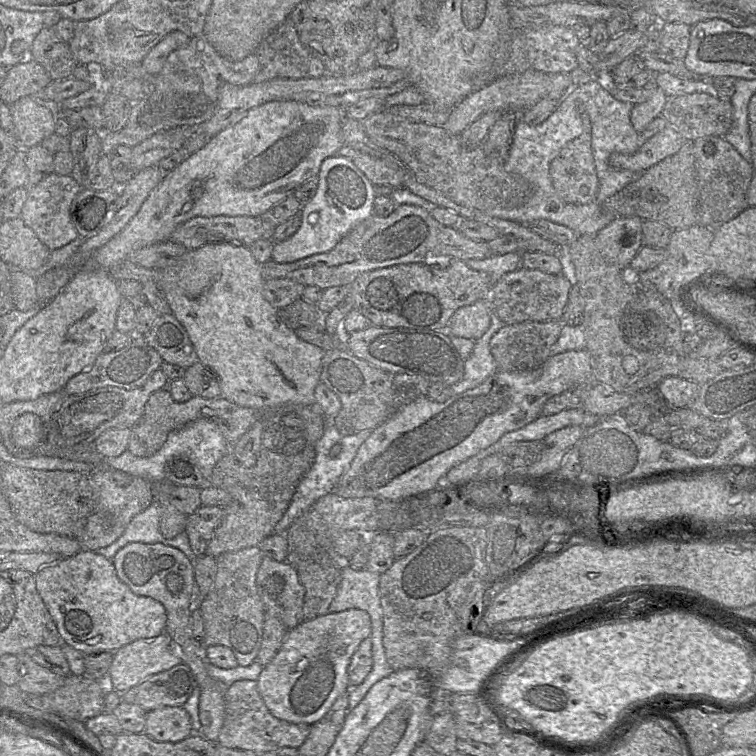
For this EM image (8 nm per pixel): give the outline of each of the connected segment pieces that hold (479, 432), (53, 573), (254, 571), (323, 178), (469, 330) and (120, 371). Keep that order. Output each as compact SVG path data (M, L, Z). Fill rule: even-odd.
M586 349L550 356L540 367L512 372L498 369L480 385L451 396L444 402L427 397L399 407L388 419L372 430L359 447L353 461L334 490L343 498L375 497L391 502L430 494L448 485L445 476L454 466L475 456L497 442L505 433L518 430L541 415L543 404L551 397L577 386L594 383L591 357Z
M88 549L41 567L33 576L35 593L53 621L61 642L84 655L115 652L139 639L165 633L167 614L157 600L136 595L117 576L113 561Z
M260 545L221 555L217 558L218 572L214 585L199 603L206 631L203 646L223 645L230 648L240 666L252 664L262 645L265 606L257 576L264 557Z
M334 155L326 158L318 173L318 186L313 197L303 203L301 225L290 237L275 242L272 260L294 262L331 250L356 225L374 214L375 185L359 170L352 159Z
M490 298L463 306L451 317L448 330L452 335L476 340L489 328L492 310Z
M130 334L130 340L125 346L120 349L102 351L90 367L71 377L62 391L68 396L83 394L103 386L133 389L142 385L154 371L160 369L163 362L159 353L144 341L143 335Z

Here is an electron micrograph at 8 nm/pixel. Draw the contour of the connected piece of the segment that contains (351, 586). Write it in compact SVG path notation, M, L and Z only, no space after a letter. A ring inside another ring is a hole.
M344 563L336 595L329 607L329 612L341 612L352 608L361 609L366 611L371 619L372 630L370 638L372 640L373 667L372 671L361 685L350 687L350 689L348 690L350 710L358 706L358 704L362 701L370 688L376 682L394 672L393 668L386 658L385 648L383 646L383 613L379 597L380 575L381 574L369 571L365 568L356 570L349 564Z

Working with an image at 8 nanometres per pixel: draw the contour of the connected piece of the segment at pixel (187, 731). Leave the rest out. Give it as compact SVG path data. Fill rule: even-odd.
M182 706L147 711L144 733L159 742L179 742L192 735L191 716Z

